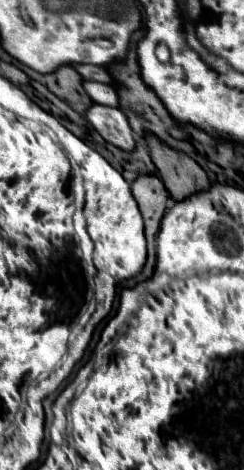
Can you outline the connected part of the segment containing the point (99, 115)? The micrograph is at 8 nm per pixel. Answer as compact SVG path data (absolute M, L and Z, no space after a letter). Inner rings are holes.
M94 103L92 109L86 113L86 119L94 125L94 129L112 145L132 151L134 149L134 135L128 125L126 115L118 107L106 107Z

